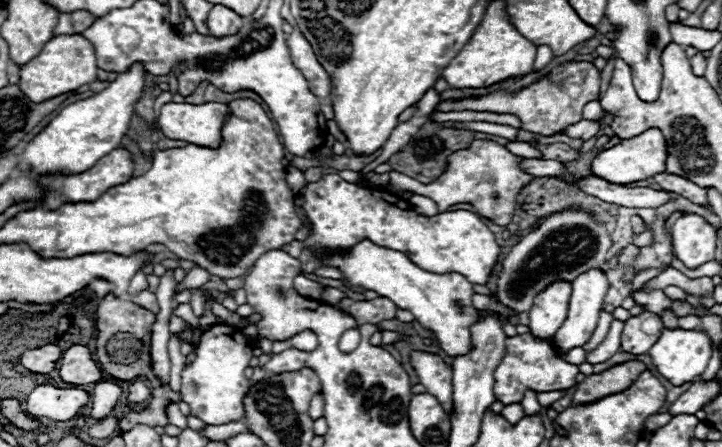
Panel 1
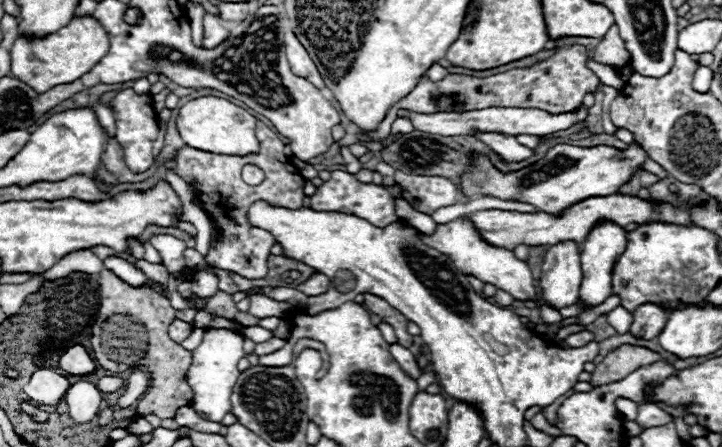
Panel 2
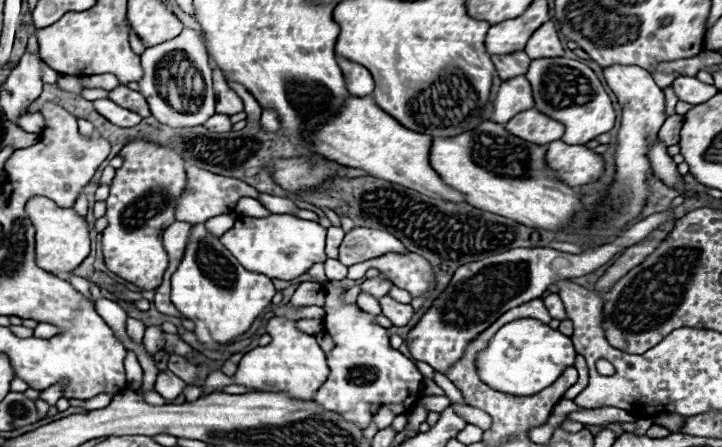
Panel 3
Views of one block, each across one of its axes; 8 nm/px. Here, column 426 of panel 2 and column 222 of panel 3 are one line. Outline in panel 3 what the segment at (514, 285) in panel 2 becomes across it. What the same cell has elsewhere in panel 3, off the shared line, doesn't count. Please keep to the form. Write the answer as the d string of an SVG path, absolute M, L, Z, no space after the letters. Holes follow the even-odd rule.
M272 214L268 218L238 216L234 226L220 238L246 270L278 280L294 280L306 274L316 262L324 262L324 240L326 230L320 224L288 214Z

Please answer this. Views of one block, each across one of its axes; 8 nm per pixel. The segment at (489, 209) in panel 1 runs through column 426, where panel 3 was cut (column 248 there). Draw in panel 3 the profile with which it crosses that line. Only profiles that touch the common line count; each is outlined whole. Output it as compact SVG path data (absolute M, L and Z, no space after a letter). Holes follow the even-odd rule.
M188 166L186 172L188 172L188 188L176 206L176 220L198 224L198 222L206 222L212 216L220 216L220 214L234 210L238 200L244 196L258 200L258 190L246 182L236 180L236 178L218 176L218 174L212 174L208 170L200 170L196 166Z

